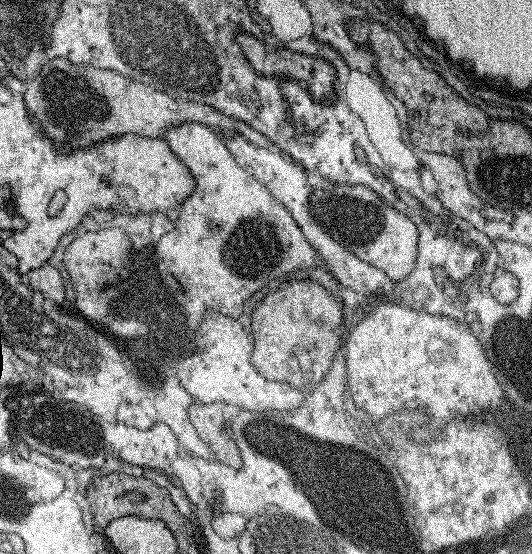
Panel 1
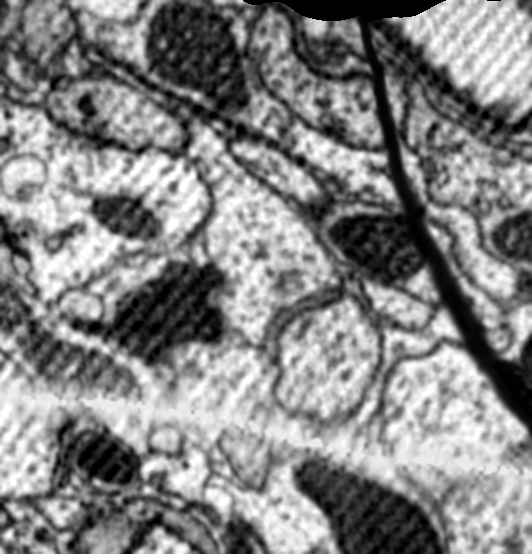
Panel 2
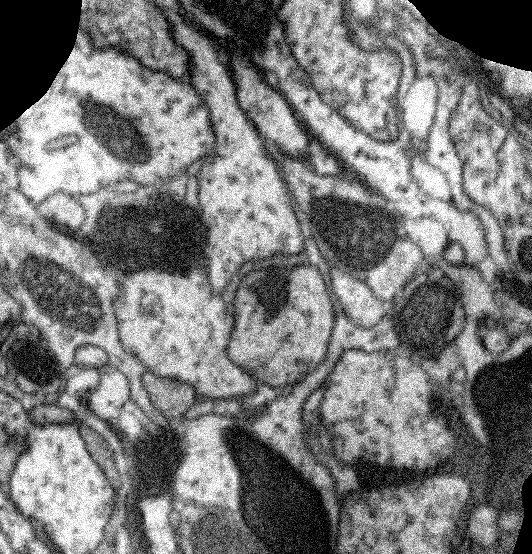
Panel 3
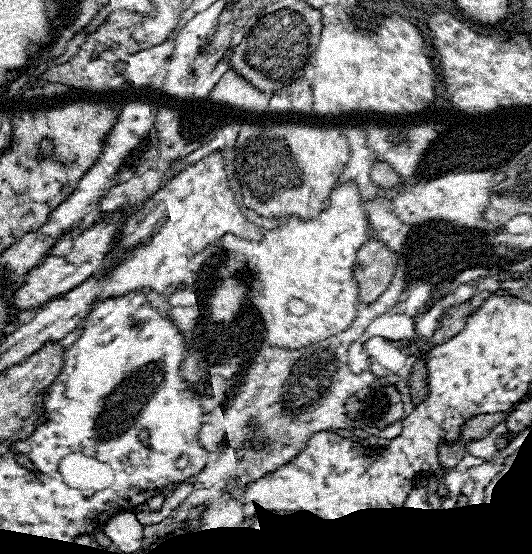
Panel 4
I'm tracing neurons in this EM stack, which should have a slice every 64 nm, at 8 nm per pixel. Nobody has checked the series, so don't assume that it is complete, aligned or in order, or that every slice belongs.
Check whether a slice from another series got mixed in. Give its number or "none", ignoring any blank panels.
none

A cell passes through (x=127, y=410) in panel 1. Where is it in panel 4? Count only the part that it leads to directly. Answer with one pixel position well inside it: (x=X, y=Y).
(x=358, y=357)

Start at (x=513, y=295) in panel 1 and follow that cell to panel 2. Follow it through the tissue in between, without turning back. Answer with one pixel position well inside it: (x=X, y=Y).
(x=496, y=341)

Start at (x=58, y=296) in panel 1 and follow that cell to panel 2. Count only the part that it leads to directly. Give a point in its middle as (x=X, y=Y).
(x=83, y=306)

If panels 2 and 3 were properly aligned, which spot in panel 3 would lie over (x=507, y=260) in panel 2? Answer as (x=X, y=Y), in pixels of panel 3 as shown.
(x=518, y=273)

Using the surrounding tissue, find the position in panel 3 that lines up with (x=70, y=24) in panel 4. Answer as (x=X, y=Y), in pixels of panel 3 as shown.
(x=523, y=112)

